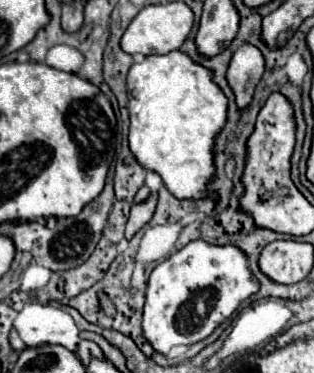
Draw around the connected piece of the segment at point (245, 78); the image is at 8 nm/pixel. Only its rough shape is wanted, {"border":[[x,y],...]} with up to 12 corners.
{"border":[[245,43],[233,53],[225,77],[241,111],[249,107],[265,63]]}

